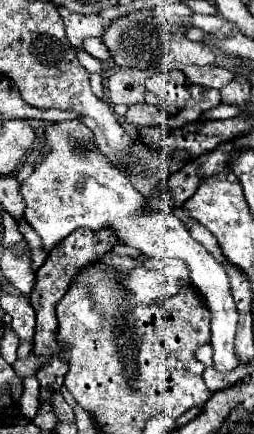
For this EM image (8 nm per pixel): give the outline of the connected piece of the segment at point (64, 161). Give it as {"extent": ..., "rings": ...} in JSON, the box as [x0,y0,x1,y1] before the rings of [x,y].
{"extent":[20,121,238,371],"rings":[[[62,121],[54,123],[46,129],[46,157],[40,165],[36,165],[34,173],[22,183],[20,195],[26,201],[26,221],[30,227],[42,237],[44,247],[50,251],[56,243],[66,239],[76,227],[104,227],[104,223],[112,223],[120,235],[124,235],[124,243],[130,247],[140,249],[148,257],[176,257],[186,263],[190,271],[190,281],[192,285],[204,295],[208,309],[212,311],[212,349],[214,349],[214,367],[218,371],[232,371],[238,367],[238,359],[234,353],[234,333],[238,327],[238,311],[236,303],[232,299],[232,289],[230,289],[230,279],[226,275],[226,269],[222,263],[218,263],[198,241],[194,241],[184,227],[184,223],[174,217],[174,213],[168,215],[136,215],[140,207],[144,207],[144,197],[136,187],[124,177],[116,167],[104,159],[104,155],[94,147],[94,135],[88,131],[82,123],[78,121]]]}

